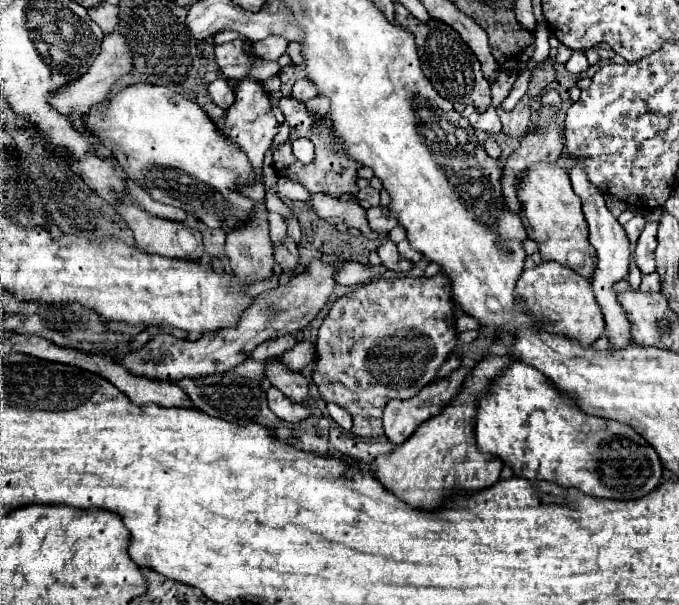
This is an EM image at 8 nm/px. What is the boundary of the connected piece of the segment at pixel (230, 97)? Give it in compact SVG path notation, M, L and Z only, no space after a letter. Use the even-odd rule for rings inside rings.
M218 78L214 80L210 86L208 86L208 92L210 92L210 98L212 102L222 108L222 110L228 110L234 102L234 90L228 86L228 82L224 78Z

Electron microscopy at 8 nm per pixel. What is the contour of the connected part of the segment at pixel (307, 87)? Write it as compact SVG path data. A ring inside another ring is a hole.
M296 80L292 86L292 98L298 102L308 102L316 96L316 88L308 80Z

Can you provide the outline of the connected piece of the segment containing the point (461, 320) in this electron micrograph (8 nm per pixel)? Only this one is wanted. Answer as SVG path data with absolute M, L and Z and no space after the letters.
M462 314L462 316L458 316L458 318L456 318L456 328L458 328L460 332L464 332L464 330L478 330L478 328L480 328L480 324L478 324L472 316Z

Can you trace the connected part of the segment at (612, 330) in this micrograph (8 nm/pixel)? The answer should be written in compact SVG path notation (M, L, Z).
M580 158L574 160L574 166L570 170L570 182L572 182L574 192L582 200L582 212L584 212L588 228L590 228L590 244L596 248L596 256L598 256L598 266L596 266L594 276L592 276L592 286L594 286L594 296L596 296L596 300L598 300L598 304L602 308L604 320L606 320L606 332L604 334L610 338L612 348L624 348L624 344L630 342L628 318L624 316L624 310L620 308L620 304L616 300L616 292L612 292L612 284L616 280L626 278L632 248L630 248L630 242L628 242L628 236L626 236L624 228L618 224L618 220L606 208L606 200L604 200L602 192L588 180L586 170L580 166Z

